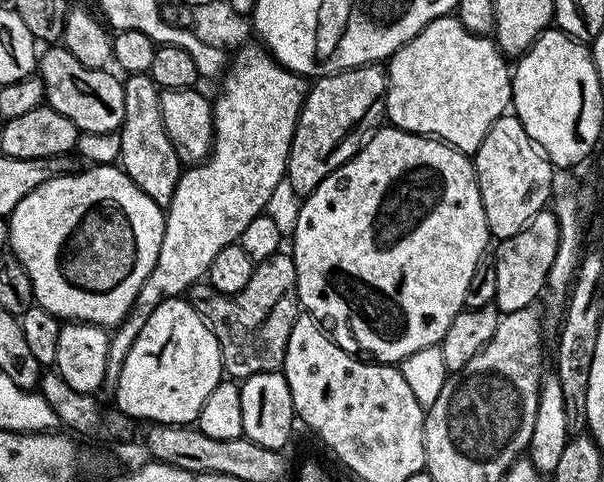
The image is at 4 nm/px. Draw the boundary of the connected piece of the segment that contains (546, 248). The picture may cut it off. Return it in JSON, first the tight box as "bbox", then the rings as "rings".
{"bbox":[492,210,560,313],"rings":[[[552,210],[537,212],[528,222],[528,226],[520,230],[520,234],[516,234],[510,240],[497,241],[498,249],[492,252],[496,266],[496,298],[493,305],[499,313],[524,310],[539,303],[538,295],[547,291],[548,270],[552,270],[558,246],[560,246],[560,222],[556,222],[556,214]]]}

